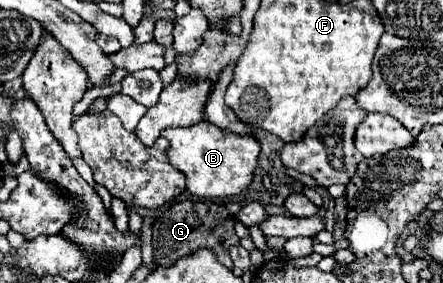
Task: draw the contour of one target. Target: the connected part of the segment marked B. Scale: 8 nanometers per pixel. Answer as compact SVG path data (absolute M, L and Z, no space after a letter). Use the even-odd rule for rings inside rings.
M207 121L191 127L165 129L161 135L169 141L169 163L187 177L189 193L197 197L235 197L253 181L253 171L261 149L255 137L241 137L231 131L217 129Z

